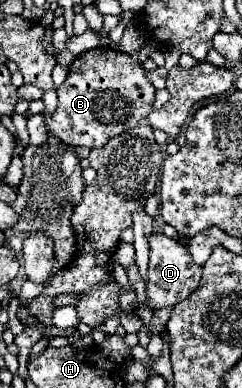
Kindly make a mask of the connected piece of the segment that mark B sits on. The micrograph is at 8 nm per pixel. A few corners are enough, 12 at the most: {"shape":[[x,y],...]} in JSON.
{"shape":[[83,53],[55,89],[47,129],[101,147],[153,111],[131,55]]}

